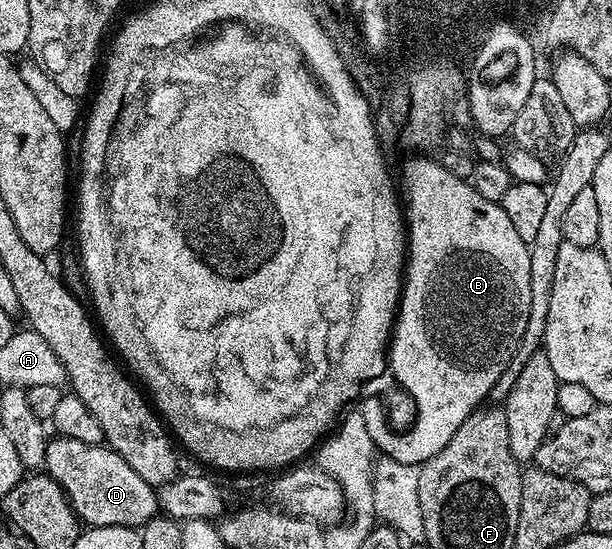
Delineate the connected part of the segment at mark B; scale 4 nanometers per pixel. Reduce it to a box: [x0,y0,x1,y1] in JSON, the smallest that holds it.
[387,156,532,466]

